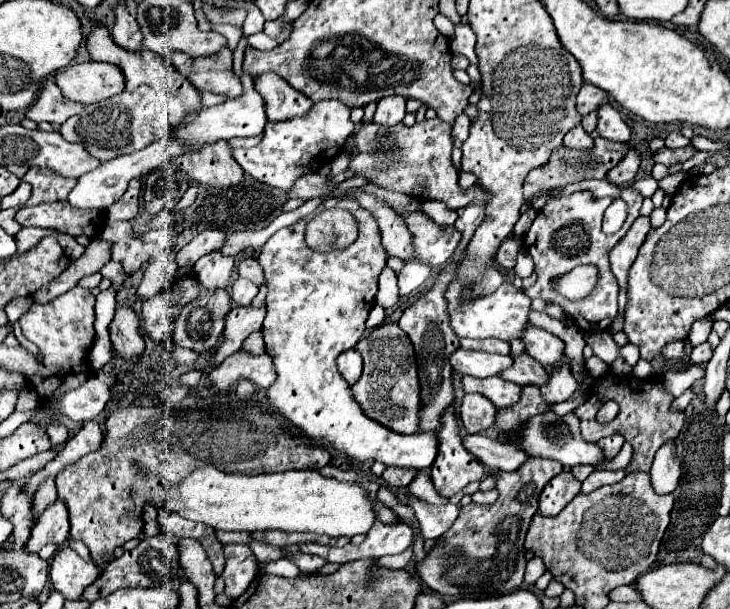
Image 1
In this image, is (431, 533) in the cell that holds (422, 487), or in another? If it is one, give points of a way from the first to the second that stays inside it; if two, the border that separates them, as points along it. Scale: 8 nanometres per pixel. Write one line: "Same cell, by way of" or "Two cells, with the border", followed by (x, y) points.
Two cells, with the border (408, 488), (413, 495), (416, 495), (419, 499), (424, 499), (427, 503), (441, 506), (449, 502)

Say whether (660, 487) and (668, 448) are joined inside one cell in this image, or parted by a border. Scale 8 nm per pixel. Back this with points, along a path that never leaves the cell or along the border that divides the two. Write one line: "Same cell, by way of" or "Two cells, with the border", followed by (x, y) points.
Same cell, by way of (661, 468)

